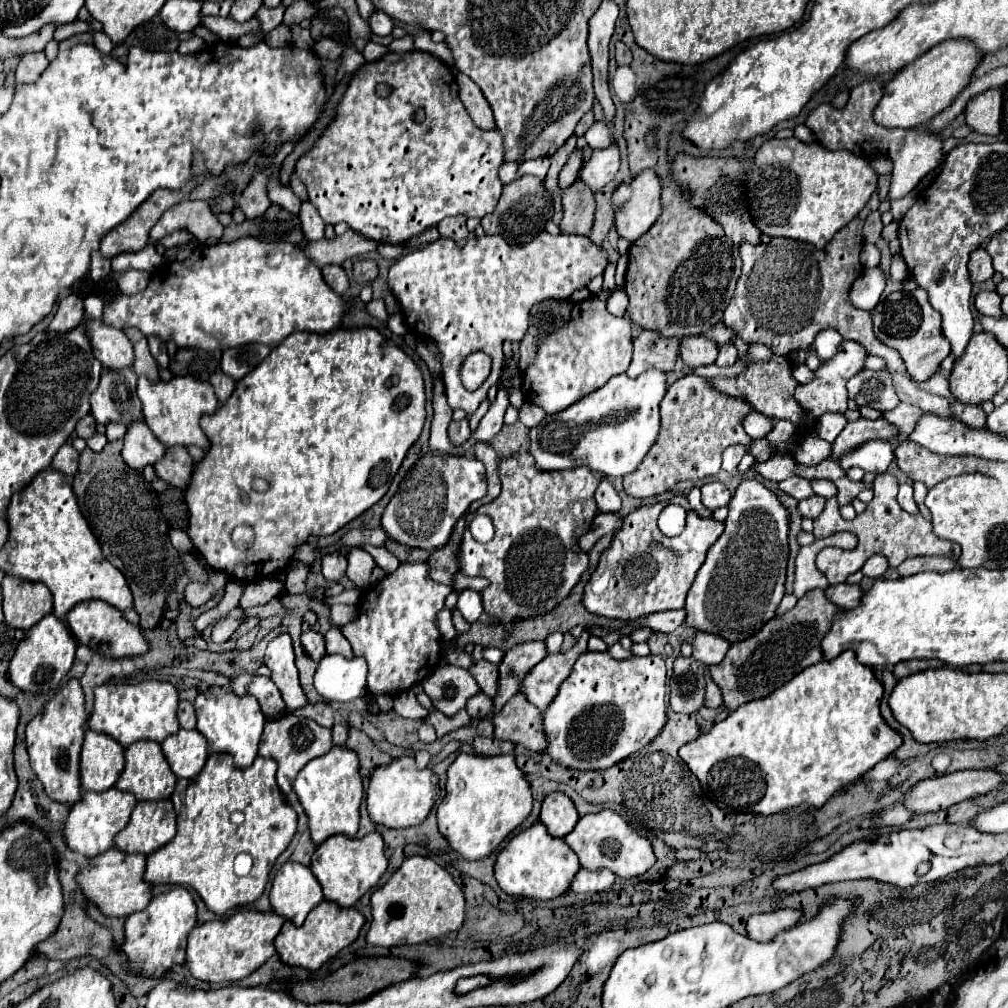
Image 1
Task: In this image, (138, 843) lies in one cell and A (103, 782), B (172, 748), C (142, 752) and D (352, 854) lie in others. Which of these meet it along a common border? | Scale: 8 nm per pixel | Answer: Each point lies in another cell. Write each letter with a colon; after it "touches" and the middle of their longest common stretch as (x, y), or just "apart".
A: apart
B: apart
C: touches (154, 800)
D: apart

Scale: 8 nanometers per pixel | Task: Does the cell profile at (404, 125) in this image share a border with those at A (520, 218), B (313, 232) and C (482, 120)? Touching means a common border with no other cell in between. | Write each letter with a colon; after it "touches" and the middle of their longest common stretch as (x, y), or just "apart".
A: touches (496, 204)
B: touches (317, 211)
C: touches (467, 110)

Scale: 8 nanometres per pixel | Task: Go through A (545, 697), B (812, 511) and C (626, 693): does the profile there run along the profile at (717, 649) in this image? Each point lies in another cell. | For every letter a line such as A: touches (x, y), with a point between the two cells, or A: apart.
A: apart
B: apart
C: apart

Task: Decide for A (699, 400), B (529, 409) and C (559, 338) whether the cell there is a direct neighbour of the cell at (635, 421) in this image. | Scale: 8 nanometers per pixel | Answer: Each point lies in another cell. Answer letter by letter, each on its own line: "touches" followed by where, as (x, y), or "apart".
A: touches (656, 435)
B: touches (538, 423)
C: touches (587, 394)

